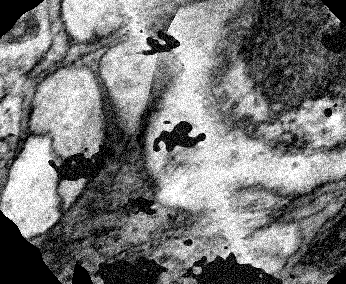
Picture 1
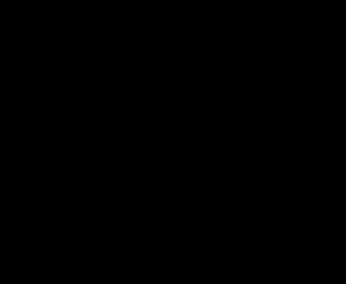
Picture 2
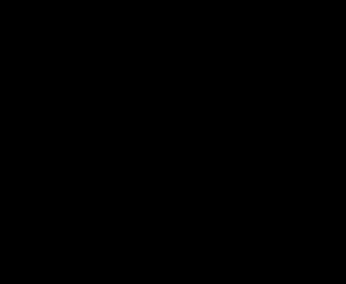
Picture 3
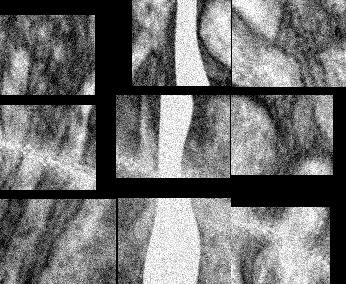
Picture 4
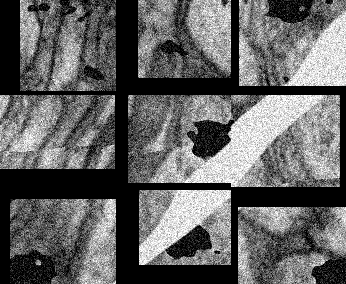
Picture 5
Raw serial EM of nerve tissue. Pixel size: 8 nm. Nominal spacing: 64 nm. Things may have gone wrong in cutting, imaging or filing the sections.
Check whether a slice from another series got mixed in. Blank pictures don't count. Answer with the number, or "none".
none

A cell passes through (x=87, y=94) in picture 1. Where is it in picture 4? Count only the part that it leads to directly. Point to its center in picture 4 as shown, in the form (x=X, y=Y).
(x=250, y=64)

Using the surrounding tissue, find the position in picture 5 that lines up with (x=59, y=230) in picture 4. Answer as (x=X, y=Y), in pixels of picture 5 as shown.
(x=85, y=212)

